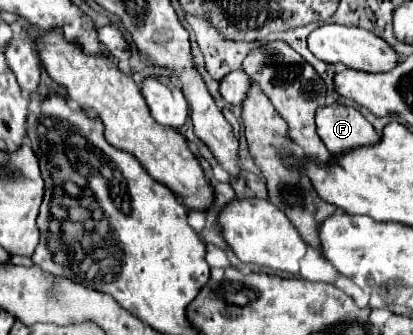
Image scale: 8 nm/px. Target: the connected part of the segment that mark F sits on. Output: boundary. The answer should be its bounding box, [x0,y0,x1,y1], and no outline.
[317,104,379,156]

